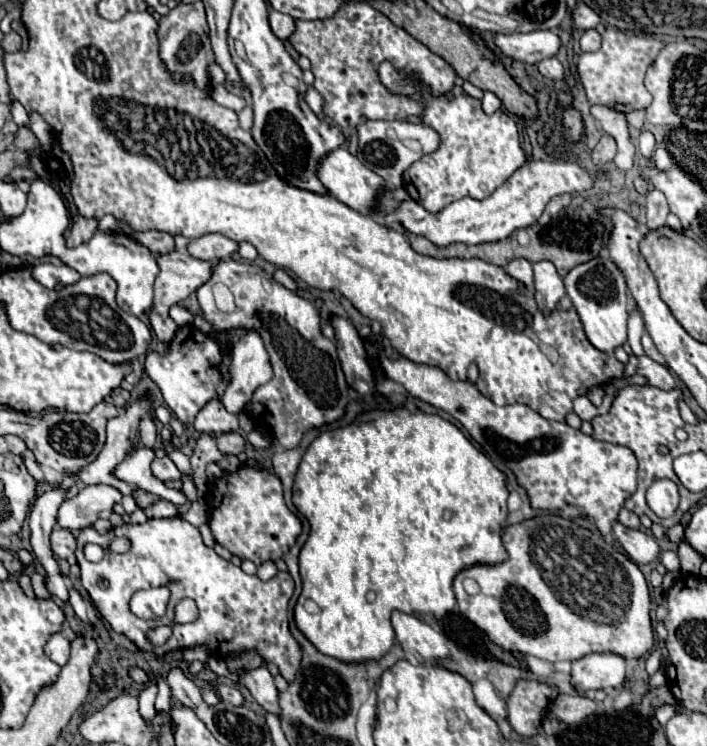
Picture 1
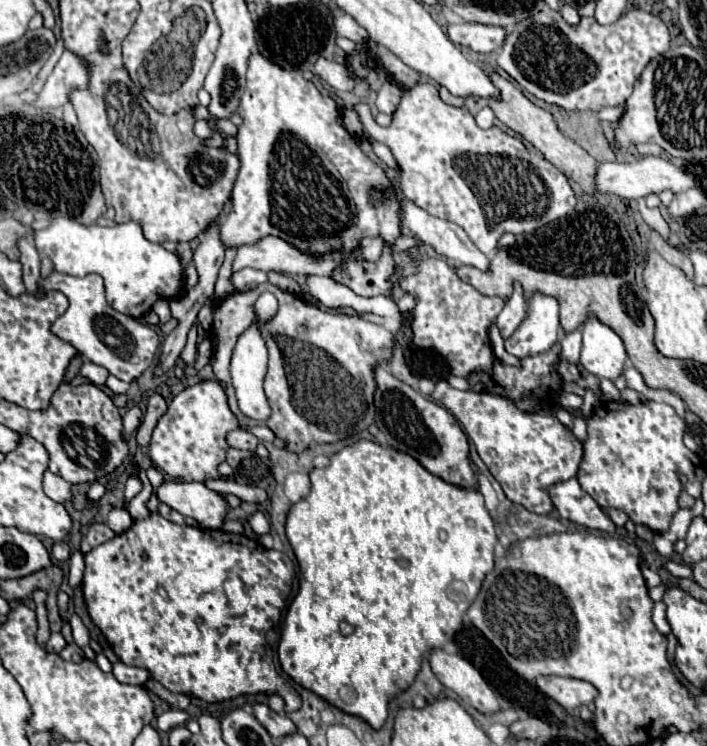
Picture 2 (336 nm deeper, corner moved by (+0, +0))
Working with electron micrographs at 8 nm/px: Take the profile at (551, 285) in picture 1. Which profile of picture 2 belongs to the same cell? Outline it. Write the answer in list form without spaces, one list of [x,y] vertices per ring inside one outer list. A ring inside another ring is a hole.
[[[535,292],[527,302],[527,316],[513,336],[505,340],[505,350],[517,358],[549,350],[557,342],[559,302],[553,296]]]

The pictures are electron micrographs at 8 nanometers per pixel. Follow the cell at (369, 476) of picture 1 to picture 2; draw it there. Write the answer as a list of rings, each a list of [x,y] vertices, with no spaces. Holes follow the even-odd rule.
[[[359,440],[357,444],[339,450],[337,454],[331,456],[327,468],[321,470],[315,468],[311,470],[309,476],[311,476],[311,492],[303,500],[295,502],[287,514],[287,538],[293,546],[303,576],[299,578],[299,592],[293,598],[285,616],[285,626],[279,642],[279,662],[283,670],[303,688],[313,690],[333,706],[367,720],[375,730],[379,730],[387,720],[389,698],[393,698],[397,692],[401,692],[413,682],[423,656],[431,648],[441,648],[461,628],[463,614],[479,594],[483,578],[493,570],[493,548],[497,544],[495,522],[489,510],[485,508],[483,494],[479,490],[453,486],[443,478],[429,474],[429,470],[425,470],[421,462],[411,454],[399,452],[391,446],[383,448],[381,444],[375,444],[371,440]],[[343,626],[349,626],[351,632],[345,634]]]

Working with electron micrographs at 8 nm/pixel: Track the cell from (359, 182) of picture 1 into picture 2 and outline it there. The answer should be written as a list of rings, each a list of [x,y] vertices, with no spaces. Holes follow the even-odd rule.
[[[395,170],[395,174],[389,178],[389,186],[383,186],[383,188],[373,186],[373,188],[371,188],[371,198],[373,198],[373,200],[387,200],[389,196],[393,196],[393,198],[397,200],[397,204],[399,204],[401,224],[403,224],[405,228],[409,228],[409,230],[411,230],[417,238],[421,238],[425,244],[429,244],[431,248],[435,248],[437,254],[443,254],[443,256],[447,256],[447,258],[451,258],[451,260],[457,260],[459,264],[465,264],[465,266],[475,266],[475,268],[479,268],[479,270],[487,270],[487,268],[489,268],[489,256],[485,256],[483,252],[477,250],[477,246],[467,238],[465,230],[461,230],[461,228],[459,228],[457,224],[453,224],[453,222],[447,222],[447,220],[441,220],[441,218],[431,216],[429,212],[425,212],[423,208],[419,208],[415,202],[411,202],[411,200],[403,194],[403,190],[401,190],[401,186],[399,186],[399,170]]]

